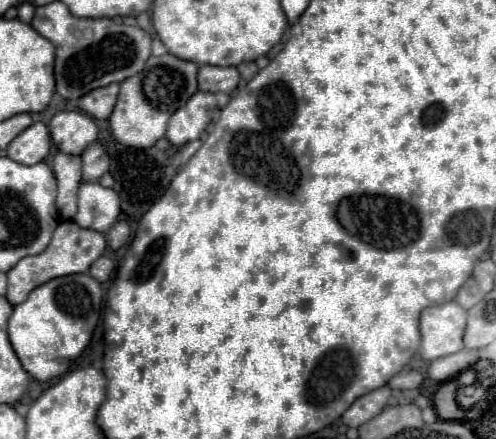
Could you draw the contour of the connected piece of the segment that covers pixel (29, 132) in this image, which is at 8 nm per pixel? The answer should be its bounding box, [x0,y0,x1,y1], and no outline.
[7,123,51,165]

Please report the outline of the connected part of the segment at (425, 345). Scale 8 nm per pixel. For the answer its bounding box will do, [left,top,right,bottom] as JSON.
[419,301,467,361]

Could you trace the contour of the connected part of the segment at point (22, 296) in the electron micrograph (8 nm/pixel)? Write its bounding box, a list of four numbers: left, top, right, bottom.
[7,221,105,305]

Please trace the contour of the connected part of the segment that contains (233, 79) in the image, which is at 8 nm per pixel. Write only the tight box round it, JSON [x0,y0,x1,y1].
[199,65,239,93]

